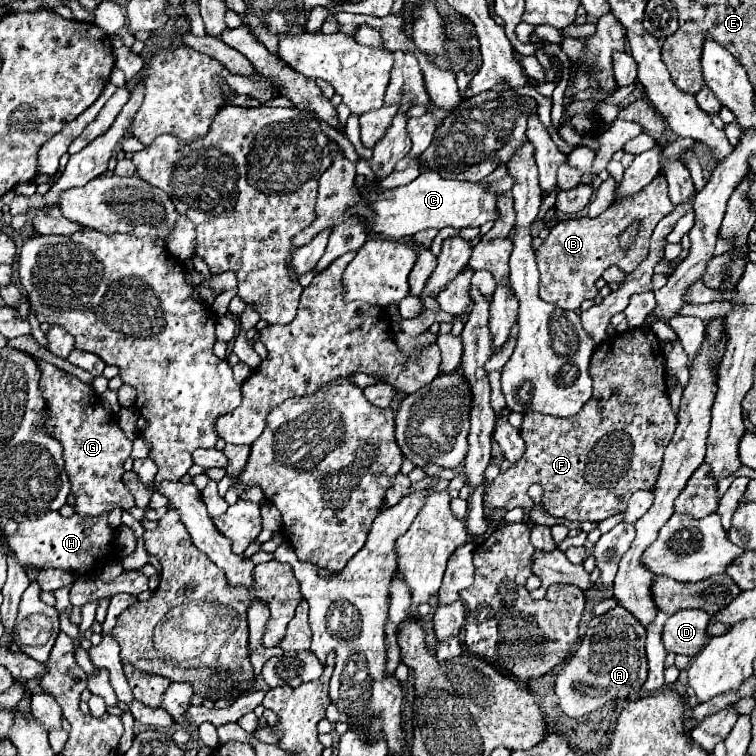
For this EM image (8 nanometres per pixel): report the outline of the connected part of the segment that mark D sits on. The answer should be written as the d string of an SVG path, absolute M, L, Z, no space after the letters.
M681 610L669 616L663 628L663 644L669 652L697 656L711 638L707 634L709 616L703 610Z

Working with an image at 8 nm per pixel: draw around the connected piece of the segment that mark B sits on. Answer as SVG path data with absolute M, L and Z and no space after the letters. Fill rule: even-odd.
M662 174L637 194L614 202L605 212L595 218L575 217L558 223L551 228L543 246L537 250L537 266L541 274L539 296L559 308L575 310L583 300L595 298L598 289L595 280L603 274L605 268L617 264L623 272L633 272L643 258L647 258L647 248L651 232L657 222L673 210L673 204L667 194L667 181ZM639 220L641 228L629 250L623 250L617 242L617 236L633 222Z

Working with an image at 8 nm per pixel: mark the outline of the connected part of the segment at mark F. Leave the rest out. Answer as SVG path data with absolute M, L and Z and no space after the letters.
M649 326L627 330L601 342L591 358L589 372L593 378L593 396L589 398L589 402L579 410L579 414L571 418L545 416L533 410L525 414L521 436L527 444L527 450L517 464L509 466L507 472L499 474L493 480L485 496L485 508L495 506L513 510L521 506L525 512L529 512L533 508L533 500L527 490L531 484L541 484L541 506L549 514L565 518L569 522L601 522L617 512L623 512L633 492L651 488L655 484L655 478L659 476L665 448L671 442L677 426L677 418L675 414L671 414L667 396L665 359L659 348L659 340L649 330Z

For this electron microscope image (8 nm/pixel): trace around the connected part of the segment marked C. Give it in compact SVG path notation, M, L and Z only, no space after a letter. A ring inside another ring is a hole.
M359 158L355 164L356 173L365 176L363 196L375 210L377 218L375 222L369 222L369 230L375 234L383 234L389 238L405 238L413 236L415 232L425 230L425 228L445 228L453 226L457 230L467 228L467 226L481 226L485 222L497 222L501 212L497 206L499 194L489 190L487 182L463 182L463 180L447 180L441 178L439 172L429 170L419 174L413 182L388 190L377 190L377 184L368 193L367 186L375 180L375 174L370 164Z

